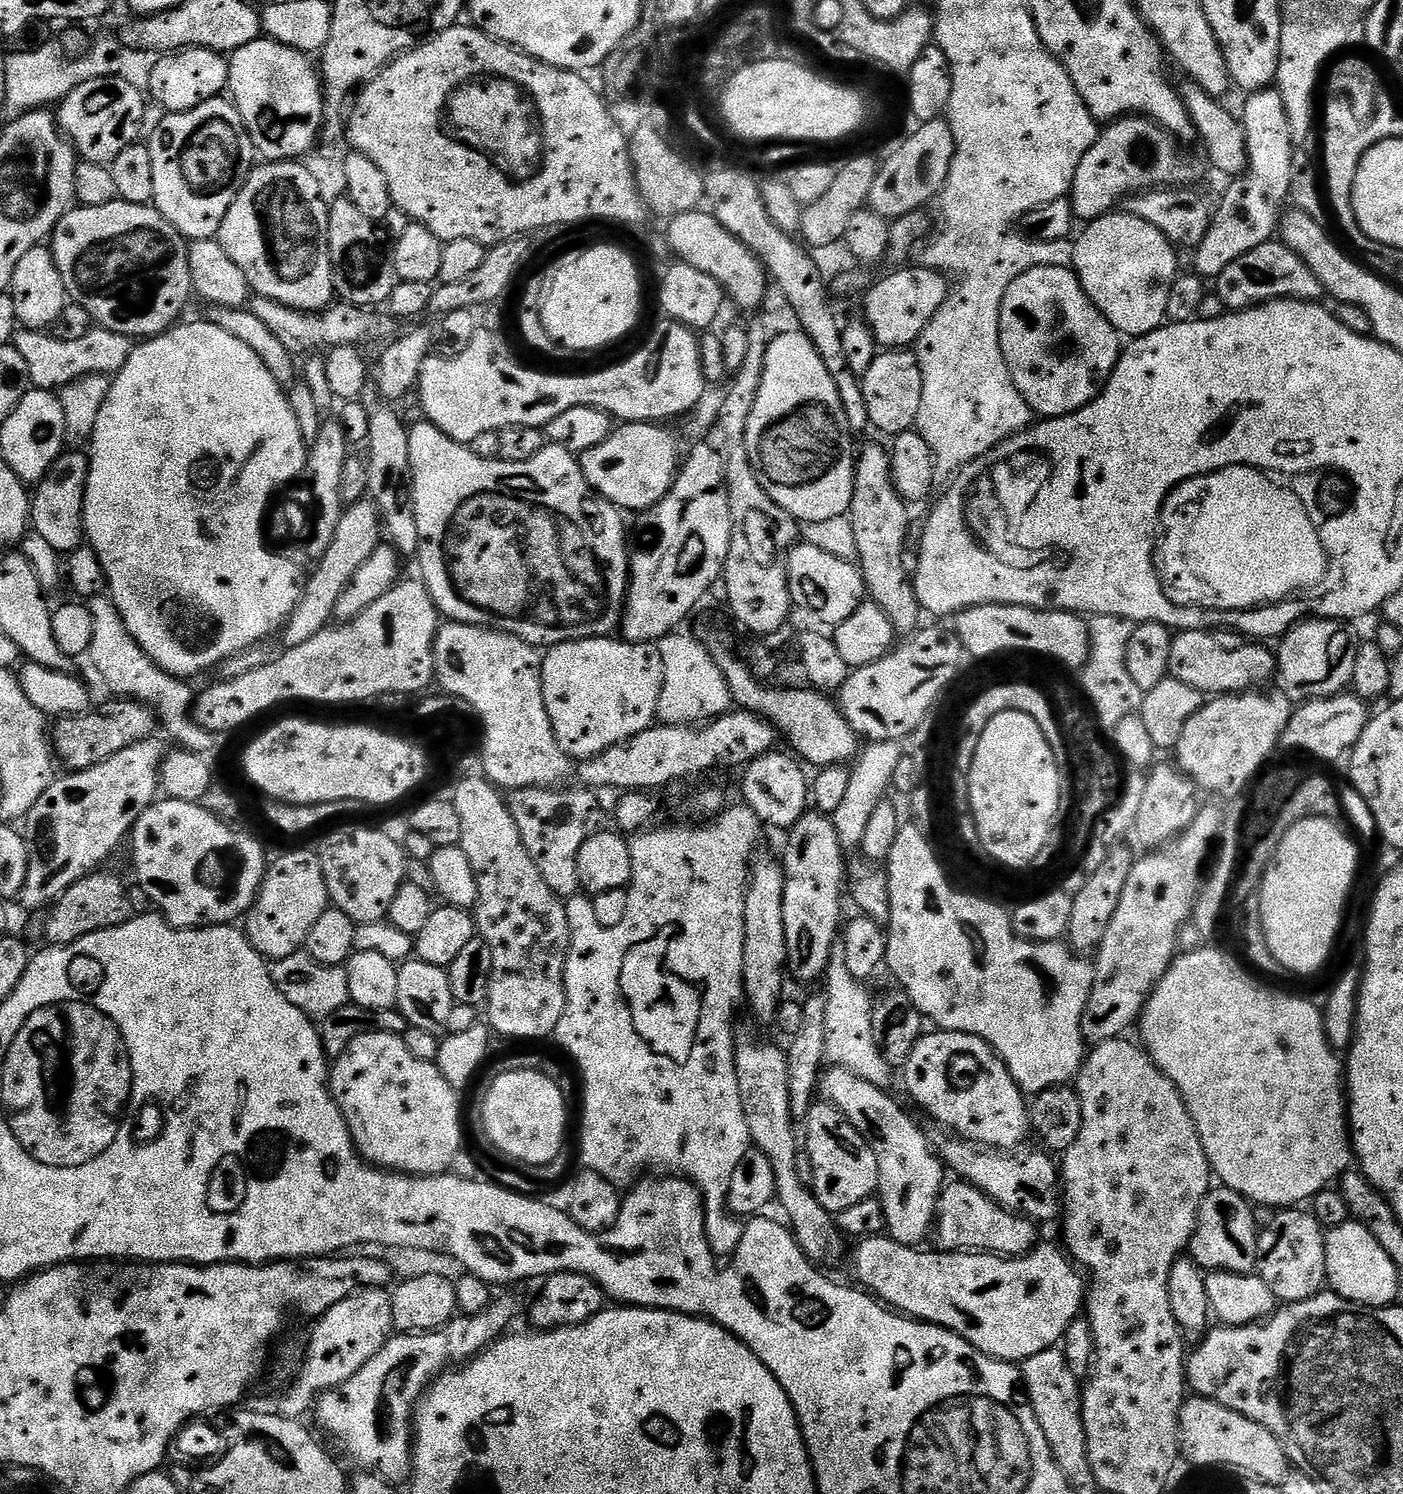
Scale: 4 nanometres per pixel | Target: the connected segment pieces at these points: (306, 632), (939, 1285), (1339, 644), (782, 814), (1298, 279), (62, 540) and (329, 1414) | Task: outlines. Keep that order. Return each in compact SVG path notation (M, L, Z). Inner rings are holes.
M359 502L345 507L340 515L338 530L334 530L334 542L326 550L326 554L318 561L311 574L307 577L304 592L299 604L291 614L291 618L282 630L283 645L287 648L302 645L309 638L314 638L322 629L329 627L337 606L337 600L345 592L346 586L362 563L374 554L376 545L382 540L380 513L375 504Z
M887 1234L869 1236L857 1244L860 1245L852 1256L852 1264L861 1280L859 1283L871 1295L911 1319L937 1324L958 1333L979 1352L996 1360L1023 1362L1034 1358L1034 1354L1042 1354L1042 1350L1057 1347L1063 1341L1070 1322L1081 1315L1086 1304L1086 1280L1081 1269L1052 1244L1041 1243L1024 1256L943 1250L923 1252L923 1247L903 1244Z
M1309 618L1301 620L1279 641L1280 652L1275 653L1278 680L1284 683L1281 684L1282 691L1292 701L1307 702L1339 696L1351 685L1358 640L1352 637L1348 628L1351 627L1339 620Z
M773 750L753 760L745 767L742 778L743 800L752 808L763 825L790 830L807 812L810 804L810 784L801 763L789 753Z
M1269 242L1254 246L1250 254L1242 254L1235 262L1230 262L1222 274L1215 277L1214 292L1222 298L1225 309L1240 312L1243 308L1256 308L1259 304L1269 304L1272 300L1319 301L1325 295L1322 282L1314 278L1314 270L1294 254L1282 242Z
M60 455L47 476L35 485L30 500L30 524L56 552L67 554L85 543L84 491L88 485L89 457Z
M497 1295L476 1316L457 1315L443 1330L426 1332L423 1334L396 1334L393 1335L346 1382L342 1382L336 1388L331 1388L329 1392L323 1393L314 1405L314 1416L320 1419L320 1424L336 1440L344 1443L344 1448L357 1460L364 1464L365 1469L379 1469L381 1473L400 1472L409 1467L410 1449L414 1443L414 1413L416 1405L419 1404L421 1396L428 1391L433 1380L441 1375L449 1366L459 1366L474 1356L479 1356L481 1352L490 1344L496 1343L501 1336L509 1331L508 1323L520 1312L520 1304L512 1296Z

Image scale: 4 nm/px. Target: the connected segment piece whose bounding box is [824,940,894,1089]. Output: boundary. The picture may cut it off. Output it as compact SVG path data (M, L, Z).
M842 940L832 944L830 962L824 976L826 1006L826 1056L833 1066L850 1070L856 1077L864 1078L872 1085L887 1089L893 1068L881 1056L877 1039L874 1038L873 1010L875 1008L865 983L854 977L847 967L846 946Z

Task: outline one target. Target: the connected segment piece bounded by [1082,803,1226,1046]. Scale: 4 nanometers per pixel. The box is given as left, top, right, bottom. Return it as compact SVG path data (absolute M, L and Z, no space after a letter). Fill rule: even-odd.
M1205 803L1194 818L1194 822L1190 822L1190 826L1181 836L1176 837L1171 844L1149 851L1144 854L1148 856L1140 856L1135 861L1126 880L1121 901L1118 902L1118 908L1094 956L1096 985L1090 994L1088 1008L1082 1018L1082 1034L1089 1045L1095 1046L1107 1040L1123 1037L1127 1033L1124 1031L1139 1021L1140 1015L1144 1013L1144 1007L1148 1005L1148 999L1152 997L1152 992L1176 959L1180 929L1193 919L1197 893L1202 887L1200 871L1203 870L1204 859L1208 856L1208 843L1212 839L1215 841L1221 835L1225 813L1223 807L1220 809L1216 804Z

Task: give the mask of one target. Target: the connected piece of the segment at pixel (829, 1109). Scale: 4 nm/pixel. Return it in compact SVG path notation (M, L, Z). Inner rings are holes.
M813 1103L806 1117L808 1123L808 1144L810 1162L814 1166L814 1182L810 1185L816 1201L833 1214L850 1210L858 1202L871 1200L877 1195L880 1179L878 1178L878 1158L874 1158L871 1144L854 1130L854 1126L833 1104Z

